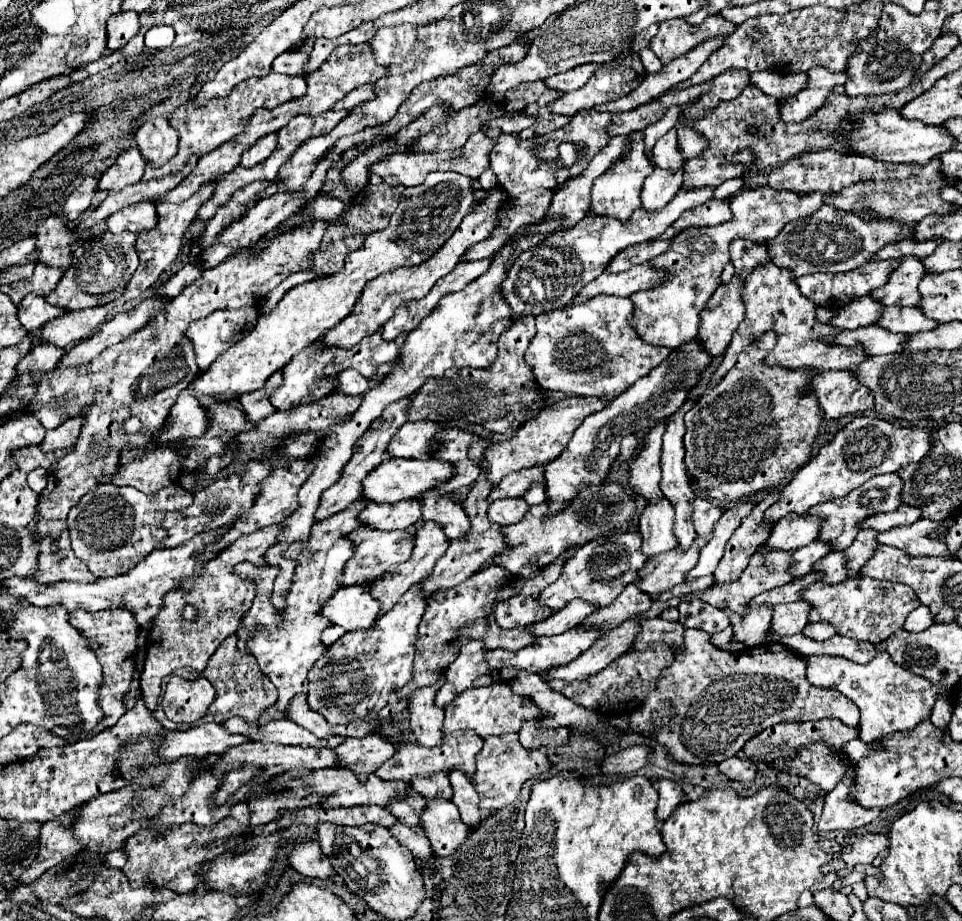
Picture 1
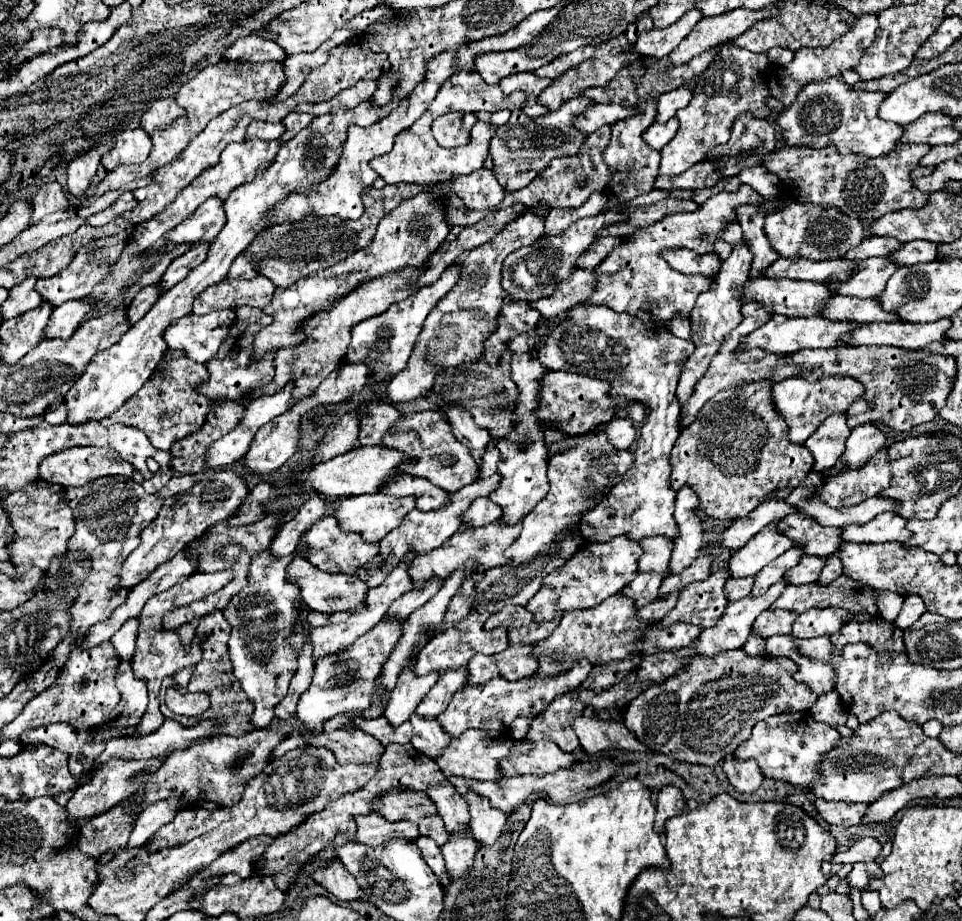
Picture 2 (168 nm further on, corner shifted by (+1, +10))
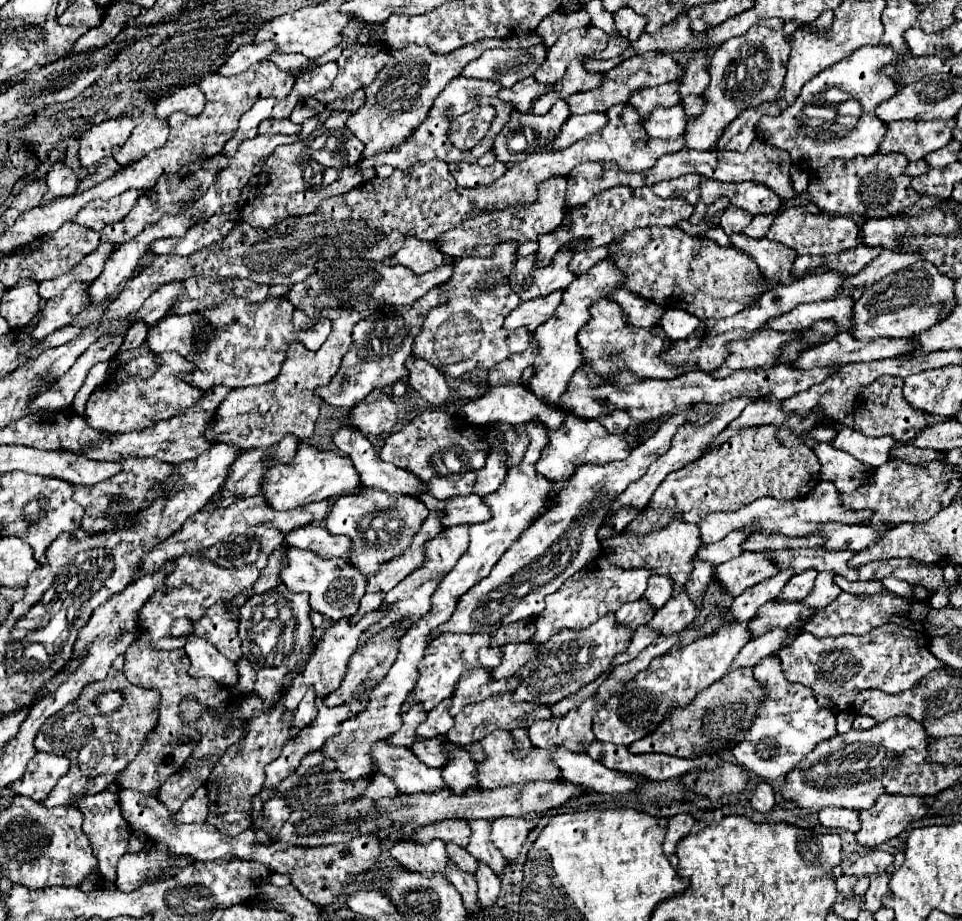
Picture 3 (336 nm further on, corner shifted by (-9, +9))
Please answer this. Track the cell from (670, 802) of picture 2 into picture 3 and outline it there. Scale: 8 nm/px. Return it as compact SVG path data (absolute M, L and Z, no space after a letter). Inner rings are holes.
M676 815L668 821L666 827L666 839L664 839L664 855L670 859L676 853L676 845L680 839L684 839L692 829L694 829L694 819L692 815Z

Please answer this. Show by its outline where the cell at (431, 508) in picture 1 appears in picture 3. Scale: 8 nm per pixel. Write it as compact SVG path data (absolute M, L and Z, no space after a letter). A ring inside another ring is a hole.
M340 425L338 429L334 429L332 441L340 451L344 451L352 459L352 463L354 463L358 475L360 475L360 483L364 487L380 487L382 491L388 491L388 493L406 493L406 495L412 495L412 497L420 497L420 495L426 493L424 487L420 487L420 479L416 479L414 475L408 475L408 471L398 469L392 463L384 463L378 457L374 445L366 439L366 435L356 431L352 425Z

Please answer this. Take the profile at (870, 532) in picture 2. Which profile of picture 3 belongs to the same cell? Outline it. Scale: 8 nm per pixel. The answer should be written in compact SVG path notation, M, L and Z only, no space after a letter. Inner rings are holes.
M828 523L816 529L816 535L824 537L826 551L860 551L872 543L872 539L880 539L884 531L872 531L870 527L846 525L846 523Z

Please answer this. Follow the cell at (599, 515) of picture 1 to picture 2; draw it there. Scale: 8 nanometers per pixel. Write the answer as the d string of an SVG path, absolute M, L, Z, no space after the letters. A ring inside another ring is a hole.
M490 522L482 528L460 528L452 538L448 538L442 546L414 558L412 566L410 566L410 578L414 582L414 586L422 586L424 578L430 576L438 576L438 578L446 578L450 576L454 570L462 570L466 566L480 566L480 568L494 568L494 566L504 566L510 560L504 556L504 550L518 538L520 534L520 522L516 524L506 524L506 522Z

